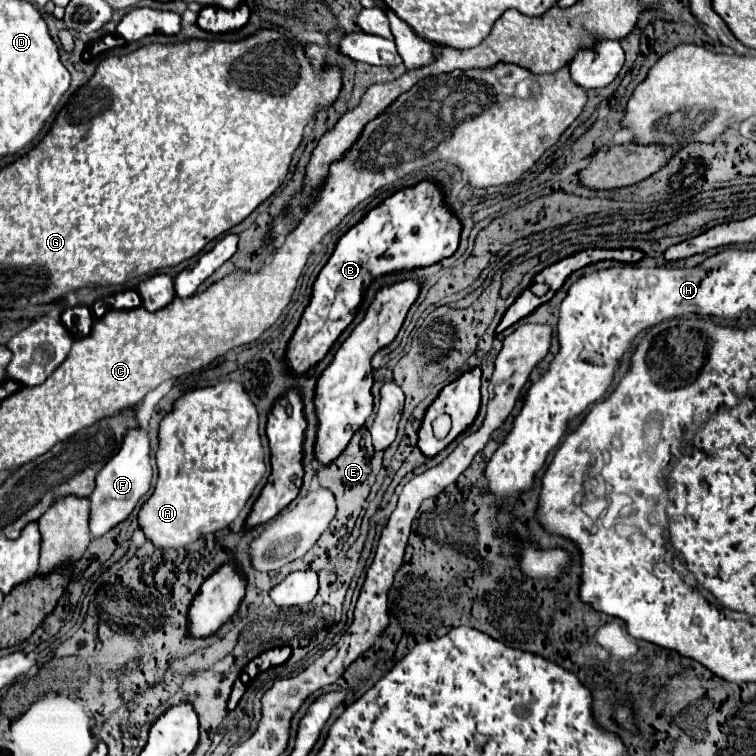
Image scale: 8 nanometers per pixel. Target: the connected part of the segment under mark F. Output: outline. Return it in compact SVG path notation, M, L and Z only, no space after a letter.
M144 428L128 430L120 452L112 460L108 460L106 466L96 474L96 488L90 494L90 534L92 538L104 536L114 526L124 522L132 514L140 498L150 490L152 466L148 458L150 458L148 432Z

